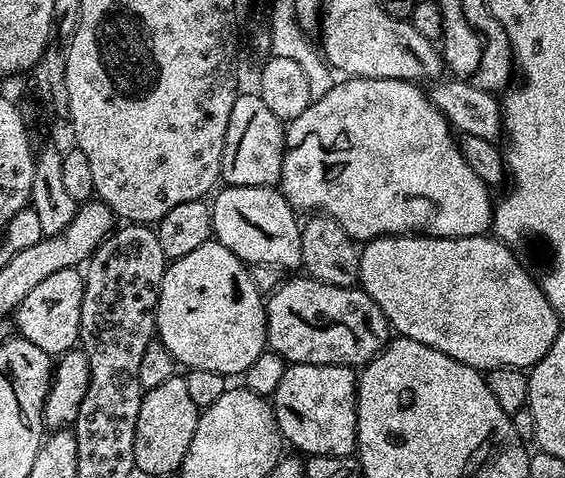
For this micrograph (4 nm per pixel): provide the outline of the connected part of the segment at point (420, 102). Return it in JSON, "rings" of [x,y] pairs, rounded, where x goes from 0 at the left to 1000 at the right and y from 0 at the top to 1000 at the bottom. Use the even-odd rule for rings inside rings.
{"rings":[[[619,161],[616,165],[598,167],[586,182],[586,190],[581,190],[579,199],[572,201],[572,207],[554,211],[543,224],[543,232],[536,232],[536,241],[529,241],[520,253],[510,255],[504,274],[504,310],[504,331],[501,333],[501,349],[497,351],[494,395],[496,402],[504,406],[504,414],[512,418],[512,427],[526,441],[535,441],[533,437],[554,437],[547,441],[566,441],[570,448],[589,454],[593,467],[632,508],[658,504],[662,496],[706,496],[712,492],[743,492],[747,496],[848,496],[867,485],[873,469],[873,433],[876,427],[874,414],[865,414],[865,404],[869,404],[867,389],[858,387],[855,374],[848,374],[848,366],[841,366],[841,358],[834,358],[834,349],[827,349],[827,333],[819,333],[811,289],[805,285],[793,249],[768,224],[766,209],[759,205],[758,192],[743,176],[729,169],[708,169],[706,165],[657,165],[655,161]]]}

